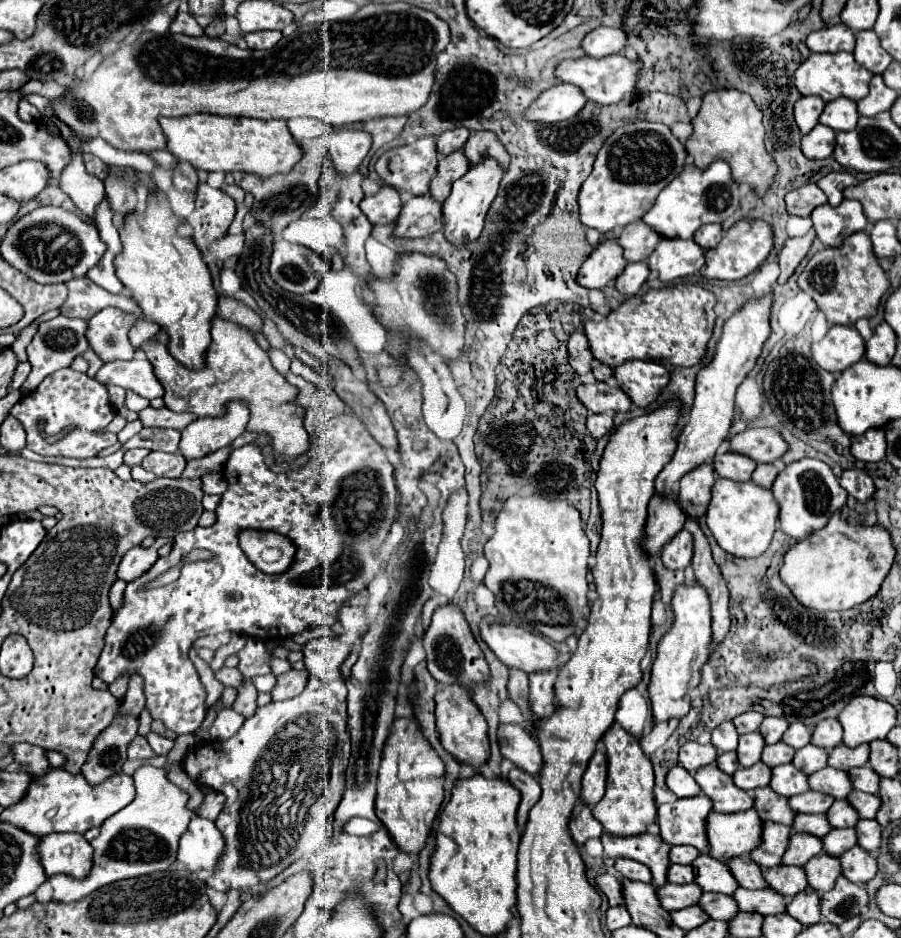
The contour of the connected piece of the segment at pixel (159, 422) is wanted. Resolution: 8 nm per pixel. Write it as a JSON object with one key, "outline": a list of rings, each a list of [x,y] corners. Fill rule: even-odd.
{"outline":[[[152,407],[140,411],[138,417],[144,423],[144,427],[162,427],[176,431],[186,429],[192,421],[198,419],[194,413],[172,413],[170,409],[152,409]]]}

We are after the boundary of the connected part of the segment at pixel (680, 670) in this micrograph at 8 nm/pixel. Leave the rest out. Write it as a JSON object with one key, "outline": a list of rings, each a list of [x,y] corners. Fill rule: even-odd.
{"outline":[[[680,585],[676,589],[676,595],[672,599],[672,609],[674,609],[674,625],[672,629],[660,639],[658,643],[658,657],[654,661],[652,667],[652,679],[648,685],[650,691],[650,701],[652,701],[652,713],[654,713],[654,721],[666,721],[670,717],[682,717],[688,713],[690,709],[690,693],[698,687],[700,683],[700,669],[706,663],[706,659],[710,657],[710,639],[712,639],[712,629],[710,629],[710,601],[706,597],[706,591],[702,585],[694,585],[694,587],[686,587]]]}

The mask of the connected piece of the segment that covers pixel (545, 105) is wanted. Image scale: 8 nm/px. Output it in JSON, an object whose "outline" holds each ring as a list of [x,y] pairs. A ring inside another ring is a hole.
{"outline":[[[554,85],[546,89],[532,105],[524,111],[522,117],[528,121],[544,121],[544,123],[558,123],[574,117],[586,105],[586,97],[574,85]]]}

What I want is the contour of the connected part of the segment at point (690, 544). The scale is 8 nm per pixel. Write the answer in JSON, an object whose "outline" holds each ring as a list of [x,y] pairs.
{"outline":[[[682,529],[662,551],[664,555],[664,567],[670,571],[678,571],[678,569],[686,569],[692,561],[694,555],[694,541],[692,535]]]}

